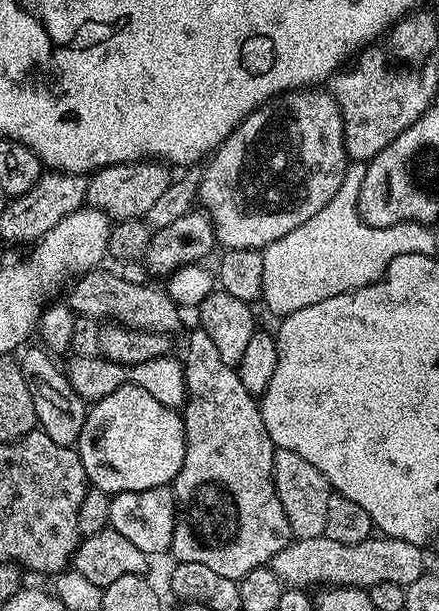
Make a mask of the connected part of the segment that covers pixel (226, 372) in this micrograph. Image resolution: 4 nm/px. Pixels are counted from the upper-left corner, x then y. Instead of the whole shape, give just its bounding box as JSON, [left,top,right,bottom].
[170,329,292,580]

